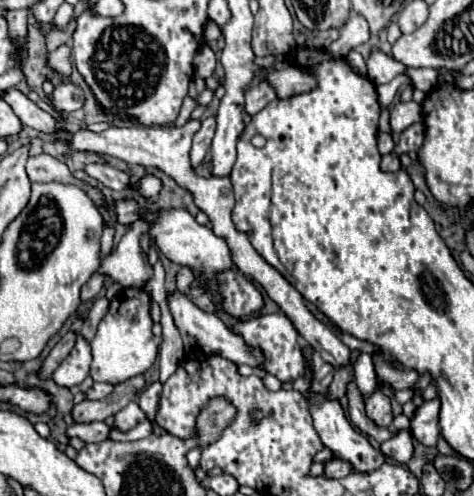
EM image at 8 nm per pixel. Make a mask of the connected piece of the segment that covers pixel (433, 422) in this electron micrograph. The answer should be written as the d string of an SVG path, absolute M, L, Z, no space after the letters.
M439 399L425 401L421 407L417 407L415 417L411 419L411 433L425 447L437 445L437 437L439 437Z

